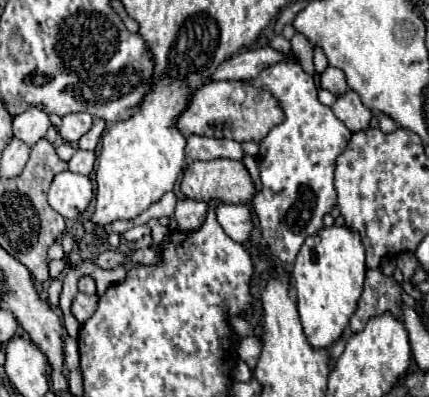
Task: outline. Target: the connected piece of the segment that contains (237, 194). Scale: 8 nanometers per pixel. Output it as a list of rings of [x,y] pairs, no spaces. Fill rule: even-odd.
[[[211,159],[211,161],[193,161],[185,167],[181,179],[181,193],[193,201],[219,201],[219,203],[249,203],[255,195],[255,185],[249,171],[241,161],[233,159]]]

